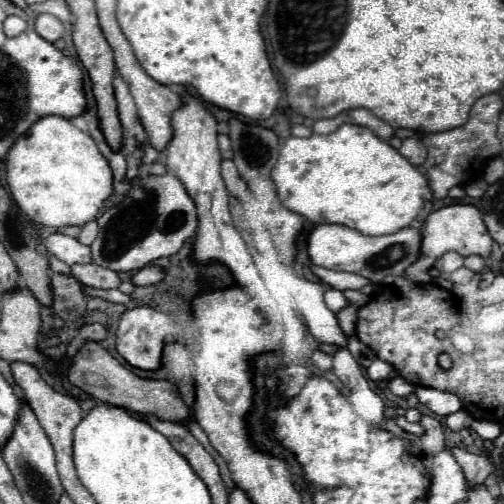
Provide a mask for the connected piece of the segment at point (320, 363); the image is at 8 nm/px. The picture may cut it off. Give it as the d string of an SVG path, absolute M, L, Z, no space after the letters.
M316 350L312 356L310 356L310 362L320 368L320 370L332 370L332 356L330 354L324 354L320 350Z

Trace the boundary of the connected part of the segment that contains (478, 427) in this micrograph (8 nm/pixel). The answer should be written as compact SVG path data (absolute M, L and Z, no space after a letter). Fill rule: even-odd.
M474 420L472 430L478 432L478 436L482 436L482 438L494 438L494 436L498 436L498 426L496 424L490 424L490 422Z

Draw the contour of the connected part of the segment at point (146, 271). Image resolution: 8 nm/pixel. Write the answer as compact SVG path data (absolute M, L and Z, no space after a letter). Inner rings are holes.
M150 264L150 266L142 268L142 270L138 270L138 272L132 276L132 282L134 282L136 286L148 286L148 284L158 284L158 282L162 282L162 278L164 278L164 270L162 270L160 266L156 266L156 264Z

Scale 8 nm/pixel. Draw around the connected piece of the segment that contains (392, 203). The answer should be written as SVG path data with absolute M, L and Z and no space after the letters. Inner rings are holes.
M342 124L336 132L328 136L312 134L308 138L290 136L280 150L278 162L272 168L272 180L278 190L280 202L304 216L312 224L342 224L354 230L360 230L368 236L394 234L412 224L412 220L424 208L426 200L432 200L428 190L428 180L422 172L418 172L396 148L390 146L364 126Z

